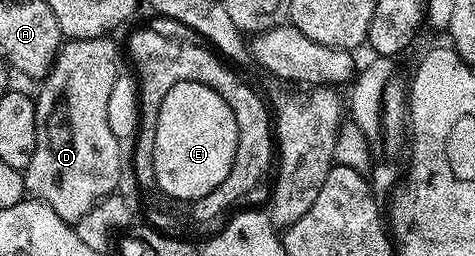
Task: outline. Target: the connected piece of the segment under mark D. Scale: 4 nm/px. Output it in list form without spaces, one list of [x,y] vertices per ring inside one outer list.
[[[110,36],[106,37],[81,37],[66,42],[56,55],[55,63],[50,73],[42,79],[39,93],[35,97],[35,110],[37,111],[37,147],[33,151],[33,159],[29,159],[29,167],[22,170],[23,188],[28,194],[31,193],[36,202],[48,205],[51,211],[59,216],[60,221],[74,223],[81,219],[81,215],[89,215],[89,211],[101,199],[112,196],[119,185],[119,176],[123,173],[123,153],[119,150],[119,141],[111,130],[111,92],[115,89],[115,76],[119,73],[119,53],[111,42]]]

